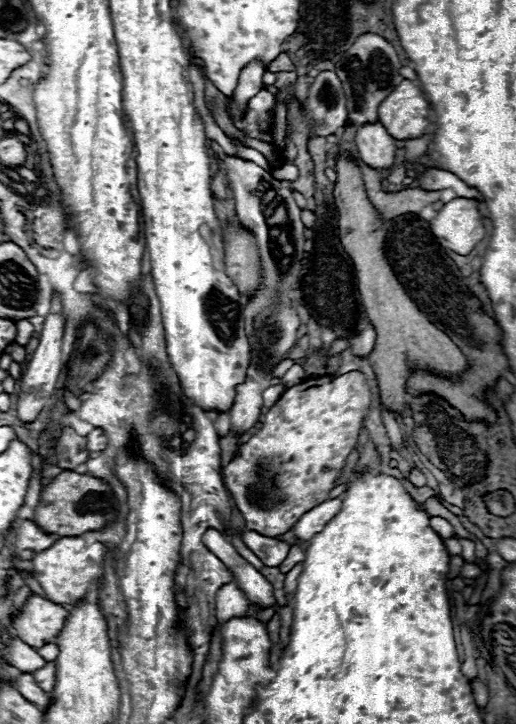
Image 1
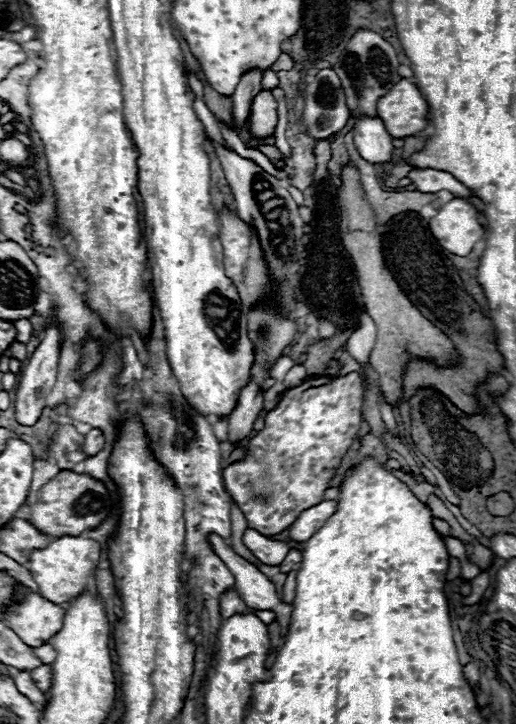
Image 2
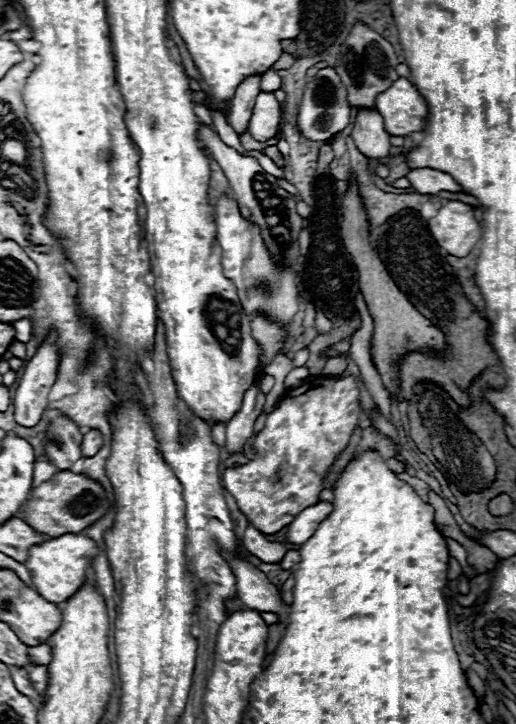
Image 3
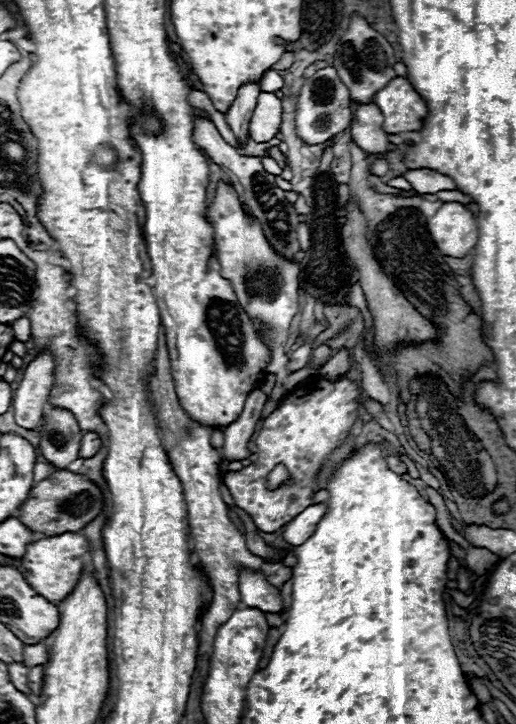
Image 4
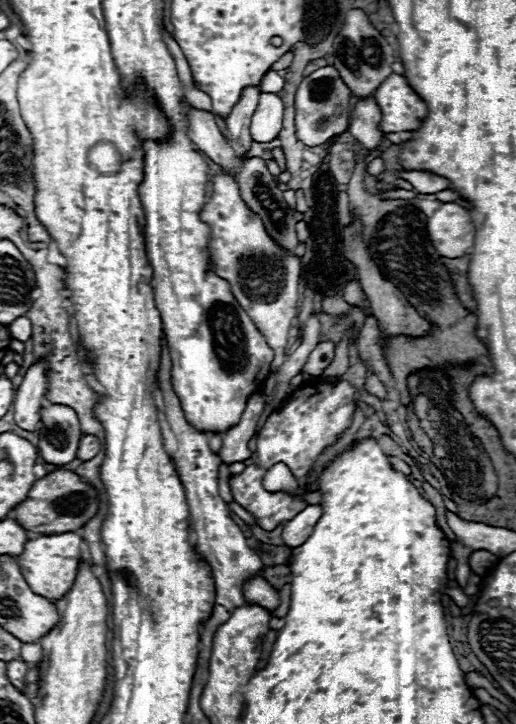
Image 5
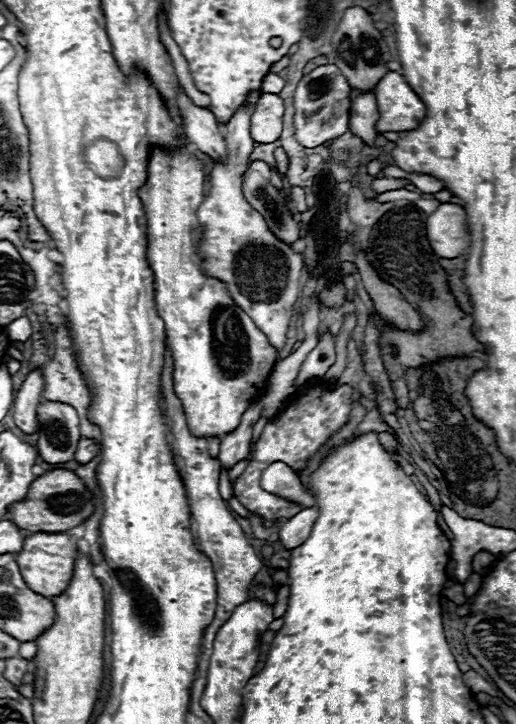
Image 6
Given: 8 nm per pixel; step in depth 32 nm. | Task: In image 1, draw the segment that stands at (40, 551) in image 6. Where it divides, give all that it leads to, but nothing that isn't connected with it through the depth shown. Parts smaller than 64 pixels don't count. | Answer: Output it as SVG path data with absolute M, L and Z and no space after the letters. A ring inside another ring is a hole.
M64 536L50 548L32 556L32 574L40 582L46 598L54 604L76 604L82 598L94 597L103 584L102 562L108 548L100 542L86 542L82 536Z

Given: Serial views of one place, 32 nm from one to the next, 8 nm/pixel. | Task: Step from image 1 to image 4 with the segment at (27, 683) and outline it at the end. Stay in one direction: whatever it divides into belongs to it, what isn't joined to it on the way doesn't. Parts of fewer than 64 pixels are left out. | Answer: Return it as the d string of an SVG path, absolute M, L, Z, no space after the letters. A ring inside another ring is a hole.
M12 662L12 664L8 664L8 674L10 674L12 684L14 684L20 692L30 694L30 690L28 690L28 678L26 678L28 666L24 666L22 662Z

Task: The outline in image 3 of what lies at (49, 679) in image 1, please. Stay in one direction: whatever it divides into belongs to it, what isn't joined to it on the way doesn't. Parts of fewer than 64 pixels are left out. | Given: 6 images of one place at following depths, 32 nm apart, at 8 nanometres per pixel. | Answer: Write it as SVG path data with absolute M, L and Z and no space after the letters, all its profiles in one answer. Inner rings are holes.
M37 665L28 668L30 680L34 682L37 690L44 692L48 685L48 669L45 665Z

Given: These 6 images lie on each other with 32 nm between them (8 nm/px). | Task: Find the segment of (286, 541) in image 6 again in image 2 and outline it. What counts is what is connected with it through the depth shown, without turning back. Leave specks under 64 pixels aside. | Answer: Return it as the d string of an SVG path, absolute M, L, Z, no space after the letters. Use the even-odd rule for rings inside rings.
M324 500L314 508L302 512L298 520L288 528L290 540L294 542L310 540L310 536L314 536L314 532L318 532L318 528L334 514L334 508L336 508L336 500Z

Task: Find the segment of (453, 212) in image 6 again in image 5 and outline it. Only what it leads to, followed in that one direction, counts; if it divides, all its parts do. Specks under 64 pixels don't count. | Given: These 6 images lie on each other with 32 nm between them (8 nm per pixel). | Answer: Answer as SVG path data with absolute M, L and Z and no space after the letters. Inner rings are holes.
M456 202L442 204L426 222L432 246L440 256L458 258L474 244L474 226L468 210Z

